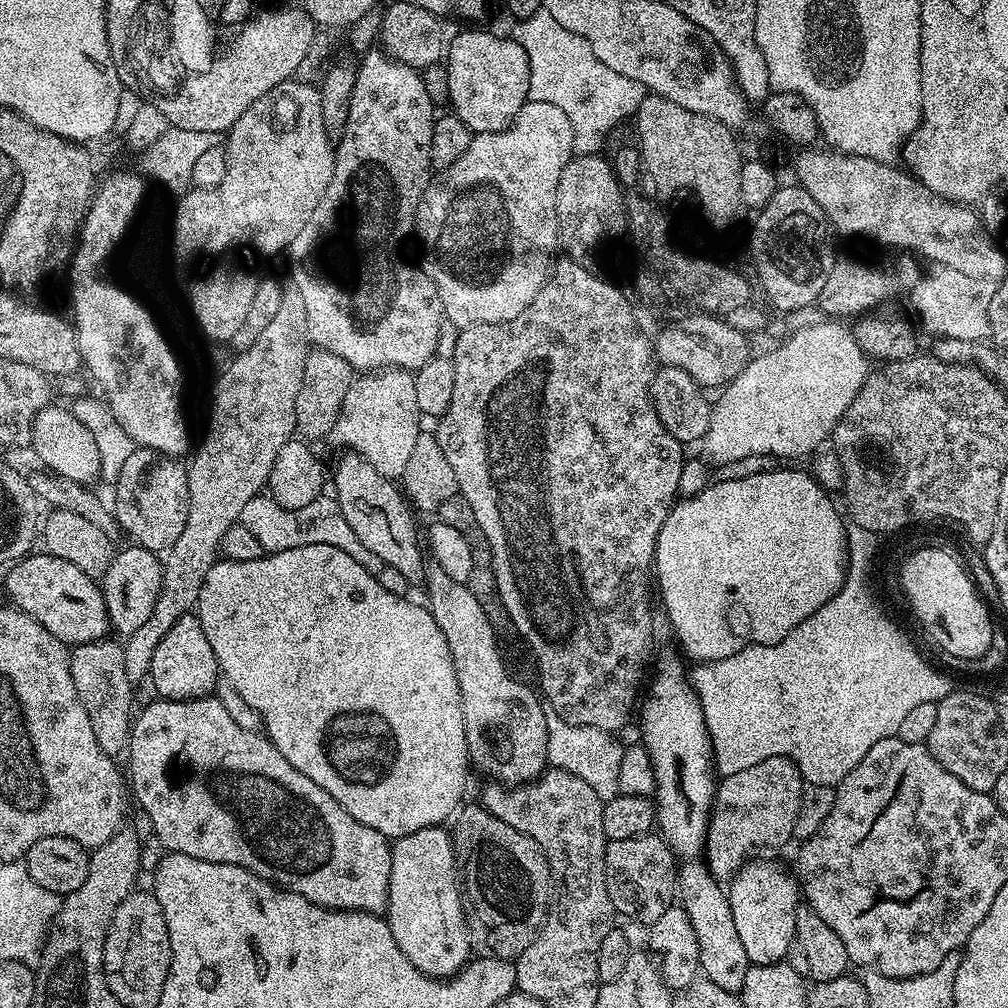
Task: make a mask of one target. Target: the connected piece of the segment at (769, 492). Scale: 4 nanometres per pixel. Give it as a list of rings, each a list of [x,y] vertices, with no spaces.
[[[777,466],[771,472],[754,474],[750,478],[738,478],[734,482],[716,480],[707,488],[673,503],[668,511],[668,517],[660,528],[656,539],[656,554],[654,557],[654,584],[660,587],[660,600],[664,603],[664,612],[676,631],[676,640],[684,647],[683,655],[695,662],[707,662],[730,658],[730,654],[741,652],[752,644],[777,644],[794,626],[806,622],[810,614],[814,614],[839,590],[846,575],[846,524],[840,521],[836,508],[830,497],[824,493],[824,488],[808,472],[799,472],[792,466]]]

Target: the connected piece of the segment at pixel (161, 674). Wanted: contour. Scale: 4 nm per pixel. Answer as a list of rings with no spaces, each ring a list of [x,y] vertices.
[[[189,614],[178,618],[178,622],[166,630],[162,642],[158,642],[158,650],[154,650],[148,676],[156,687],[155,695],[166,700],[201,700],[215,693],[216,682],[222,673],[214,658],[214,650],[210,650],[210,642],[206,642],[199,616]]]

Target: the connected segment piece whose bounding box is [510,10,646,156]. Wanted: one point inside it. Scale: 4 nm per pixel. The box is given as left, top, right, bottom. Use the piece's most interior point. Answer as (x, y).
(563, 71)

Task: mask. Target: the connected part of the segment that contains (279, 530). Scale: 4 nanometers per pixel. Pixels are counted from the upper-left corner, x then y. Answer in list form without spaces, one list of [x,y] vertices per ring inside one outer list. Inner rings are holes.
[[[261,494],[246,502],[238,522],[243,528],[250,530],[250,534],[254,534],[254,538],[268,554],[298,546],[338,546],[338,550],[346,550],[346,554],[350,554],[350,558],[354,558],[354,562],[358,562],[367,572],[375,573],[381,567],[379,558],[370,554],[370,550],[366,550],[362,542],[358,542],[354,530],[350,530],[346,518],[342,518],[338,502],[328,494],[321,494],[306,506],[298,506],[298,510],[286,510],[275,504],[271,496]]]

